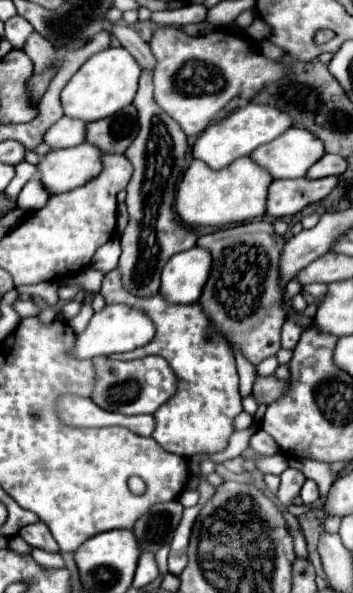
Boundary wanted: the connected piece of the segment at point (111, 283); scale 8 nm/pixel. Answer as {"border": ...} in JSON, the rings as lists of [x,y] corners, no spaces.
{"border":[[[112,269],[110,273],[106,273],[104,281],[102,281],[102,289],[100,293],[104,295],[106,303],[108,305],[114,305],[114,303],[126,303],[126,305],[132,305],[136,307],[136,297],[130,295],[124,285],[122,285],[122,277],[120,277],[120,269]]]}

